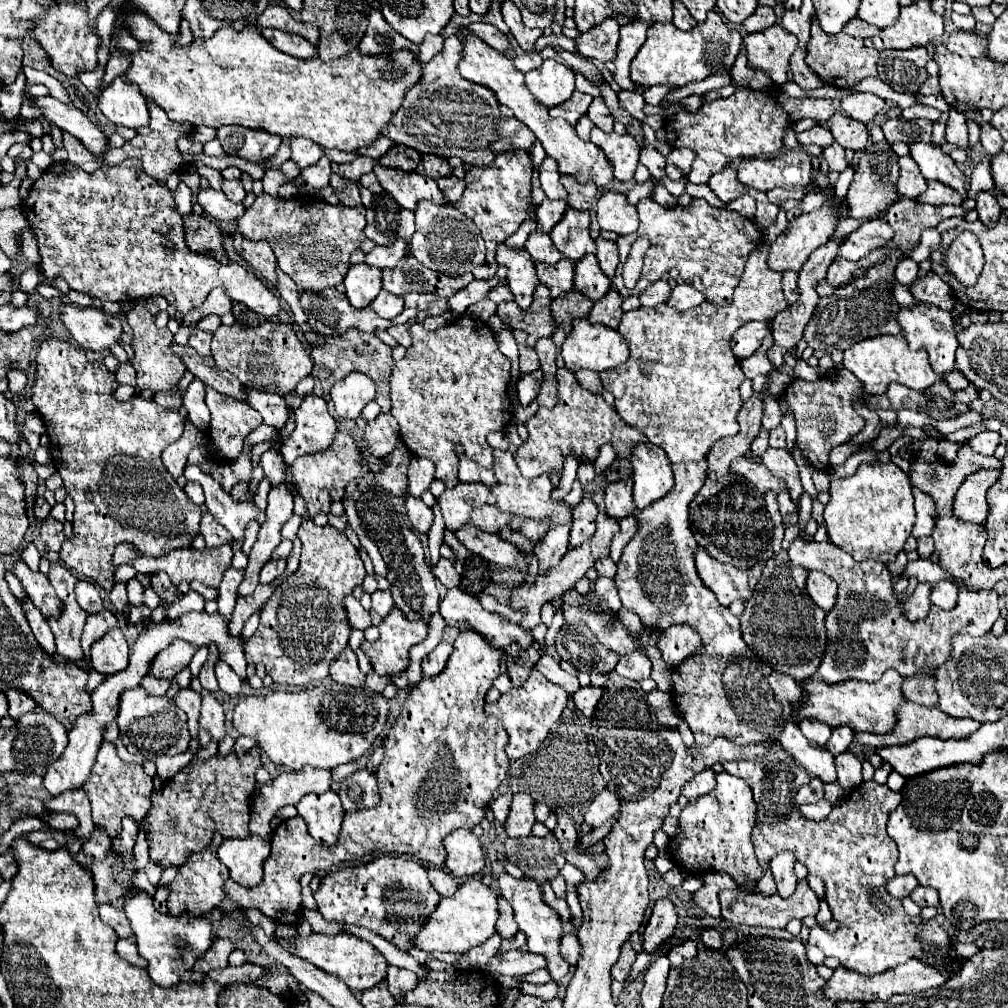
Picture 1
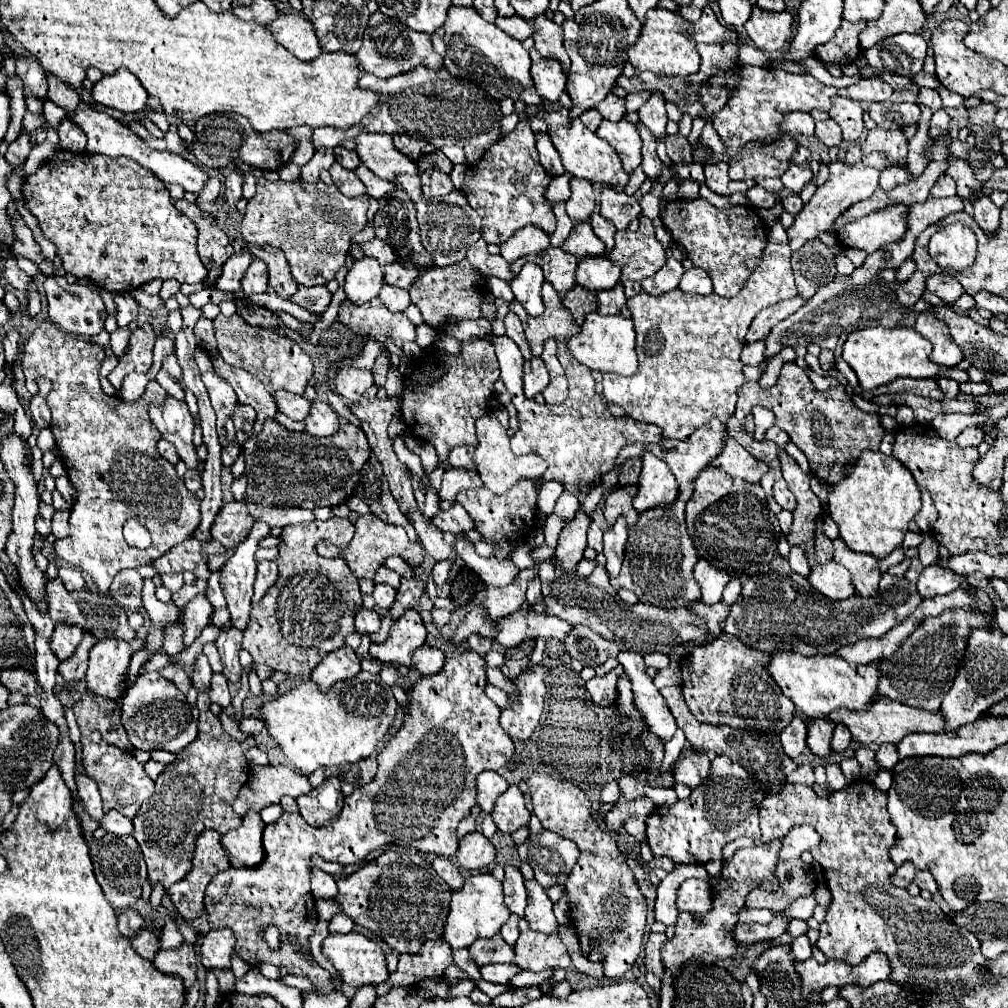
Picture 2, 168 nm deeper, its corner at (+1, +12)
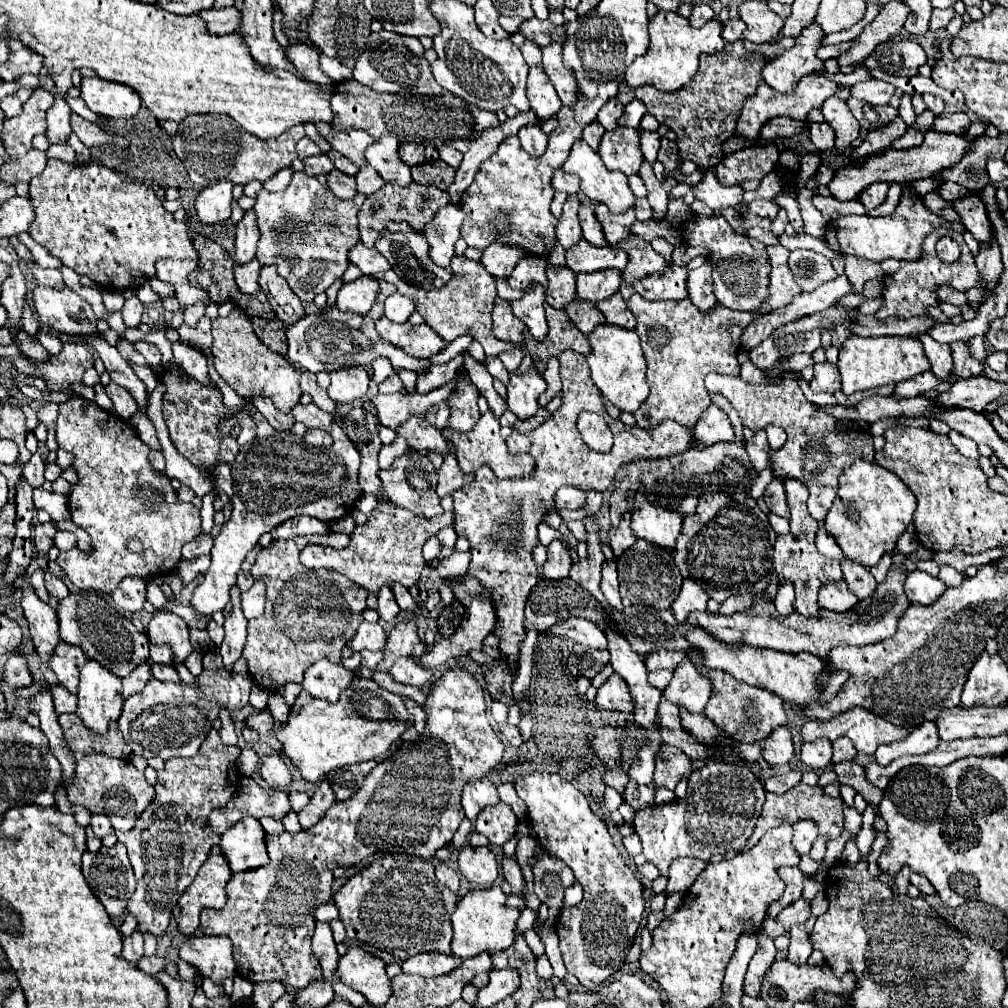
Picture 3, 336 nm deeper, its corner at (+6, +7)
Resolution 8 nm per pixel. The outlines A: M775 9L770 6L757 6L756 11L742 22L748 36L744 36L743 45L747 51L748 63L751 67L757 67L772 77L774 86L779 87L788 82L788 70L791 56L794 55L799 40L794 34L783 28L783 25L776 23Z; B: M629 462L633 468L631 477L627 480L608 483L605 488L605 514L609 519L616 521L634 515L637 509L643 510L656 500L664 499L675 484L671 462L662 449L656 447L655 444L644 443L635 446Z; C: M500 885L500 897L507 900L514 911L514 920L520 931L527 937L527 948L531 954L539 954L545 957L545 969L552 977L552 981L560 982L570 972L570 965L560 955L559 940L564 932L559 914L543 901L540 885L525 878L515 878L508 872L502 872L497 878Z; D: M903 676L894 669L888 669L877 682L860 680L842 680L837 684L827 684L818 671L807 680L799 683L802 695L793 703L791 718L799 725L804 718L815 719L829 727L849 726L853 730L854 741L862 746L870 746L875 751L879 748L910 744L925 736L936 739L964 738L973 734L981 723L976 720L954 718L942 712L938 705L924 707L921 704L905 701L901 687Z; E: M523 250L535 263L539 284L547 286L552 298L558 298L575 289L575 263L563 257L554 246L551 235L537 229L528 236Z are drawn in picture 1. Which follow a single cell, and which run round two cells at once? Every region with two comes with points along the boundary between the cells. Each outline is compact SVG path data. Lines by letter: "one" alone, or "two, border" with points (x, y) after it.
A: two, border (775, 23), (761, 30), (748, 35)
B: two, border (630, 478), (632, 482), (632, 501), (636, 509)
C: one
D: two, border (904, 700), (894, 714), (895, 724), (889, 731), (882, 734), (863, 731), (855, 733)
E: two, border (562, 258), (551, 264), (535, 263)

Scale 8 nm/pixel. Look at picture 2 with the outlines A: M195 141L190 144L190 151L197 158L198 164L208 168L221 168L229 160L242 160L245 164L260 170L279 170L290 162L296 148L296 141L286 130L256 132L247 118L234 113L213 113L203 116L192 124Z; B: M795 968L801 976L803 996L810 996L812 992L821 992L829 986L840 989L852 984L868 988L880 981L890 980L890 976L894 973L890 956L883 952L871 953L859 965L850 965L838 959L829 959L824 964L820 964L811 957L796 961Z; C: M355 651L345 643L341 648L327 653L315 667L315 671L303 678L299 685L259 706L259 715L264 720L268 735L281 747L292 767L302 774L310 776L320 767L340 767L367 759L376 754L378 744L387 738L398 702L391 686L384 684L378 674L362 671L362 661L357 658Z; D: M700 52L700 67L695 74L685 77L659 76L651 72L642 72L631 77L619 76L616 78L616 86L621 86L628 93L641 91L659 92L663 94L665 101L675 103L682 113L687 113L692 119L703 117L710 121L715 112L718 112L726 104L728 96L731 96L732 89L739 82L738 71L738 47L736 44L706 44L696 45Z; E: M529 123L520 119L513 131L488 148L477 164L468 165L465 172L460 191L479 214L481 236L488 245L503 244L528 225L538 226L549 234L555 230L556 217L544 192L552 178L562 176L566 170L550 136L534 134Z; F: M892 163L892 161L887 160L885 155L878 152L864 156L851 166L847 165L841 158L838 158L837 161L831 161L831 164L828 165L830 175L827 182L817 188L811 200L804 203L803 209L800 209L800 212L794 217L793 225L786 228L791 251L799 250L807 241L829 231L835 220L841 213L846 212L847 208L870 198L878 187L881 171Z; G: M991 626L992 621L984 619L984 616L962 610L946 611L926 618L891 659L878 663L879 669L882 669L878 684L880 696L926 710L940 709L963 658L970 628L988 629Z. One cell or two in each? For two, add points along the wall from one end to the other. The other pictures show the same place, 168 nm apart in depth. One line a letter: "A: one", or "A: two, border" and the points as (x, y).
A: one
B: one
C: two, border (361, 671), (350, 678), (337, 681), (326, 691), (322, 691), (309, 675)
D: one
E: two, border (535, 134), (533, 140), (538, 160), (540, 165), (552, 177)
F: one
G: one

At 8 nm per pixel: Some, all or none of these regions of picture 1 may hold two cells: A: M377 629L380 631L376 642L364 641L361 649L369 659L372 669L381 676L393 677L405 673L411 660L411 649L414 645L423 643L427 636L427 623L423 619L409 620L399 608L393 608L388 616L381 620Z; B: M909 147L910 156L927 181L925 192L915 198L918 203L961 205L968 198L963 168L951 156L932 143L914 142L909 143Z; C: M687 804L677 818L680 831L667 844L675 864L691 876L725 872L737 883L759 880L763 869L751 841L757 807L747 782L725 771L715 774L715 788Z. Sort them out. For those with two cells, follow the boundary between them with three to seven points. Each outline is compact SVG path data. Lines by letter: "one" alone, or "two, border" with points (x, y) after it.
A: one
B: two, border (927, 181), (929, 179), (937, 179), (951, 187), (963, 199)
C: one

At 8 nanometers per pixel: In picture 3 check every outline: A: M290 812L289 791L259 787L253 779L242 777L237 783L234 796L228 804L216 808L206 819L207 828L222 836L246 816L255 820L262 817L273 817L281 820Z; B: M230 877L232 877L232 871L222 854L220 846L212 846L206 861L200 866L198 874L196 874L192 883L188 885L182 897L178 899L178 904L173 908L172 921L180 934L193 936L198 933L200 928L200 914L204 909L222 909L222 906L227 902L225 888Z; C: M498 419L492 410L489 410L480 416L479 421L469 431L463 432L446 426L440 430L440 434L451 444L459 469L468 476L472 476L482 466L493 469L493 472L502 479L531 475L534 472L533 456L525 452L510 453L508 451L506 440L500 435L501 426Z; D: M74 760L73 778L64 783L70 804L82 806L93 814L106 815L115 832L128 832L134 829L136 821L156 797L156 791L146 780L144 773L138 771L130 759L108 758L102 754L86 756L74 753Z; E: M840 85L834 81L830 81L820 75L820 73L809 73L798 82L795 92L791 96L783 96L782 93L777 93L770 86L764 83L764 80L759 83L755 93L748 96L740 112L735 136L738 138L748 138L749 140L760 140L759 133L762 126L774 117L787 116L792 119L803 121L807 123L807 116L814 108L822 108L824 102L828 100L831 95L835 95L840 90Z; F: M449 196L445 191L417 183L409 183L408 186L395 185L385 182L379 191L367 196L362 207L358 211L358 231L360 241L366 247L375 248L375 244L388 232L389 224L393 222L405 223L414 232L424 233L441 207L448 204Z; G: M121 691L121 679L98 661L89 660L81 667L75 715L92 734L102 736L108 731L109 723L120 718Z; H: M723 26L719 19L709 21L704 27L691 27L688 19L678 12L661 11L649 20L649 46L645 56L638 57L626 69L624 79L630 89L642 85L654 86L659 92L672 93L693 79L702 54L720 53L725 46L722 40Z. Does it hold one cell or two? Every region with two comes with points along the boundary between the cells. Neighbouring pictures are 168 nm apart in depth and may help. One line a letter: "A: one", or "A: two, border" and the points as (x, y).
A: one
B: one
C: one
D: one
E: one
F: one
G: one
H: one

